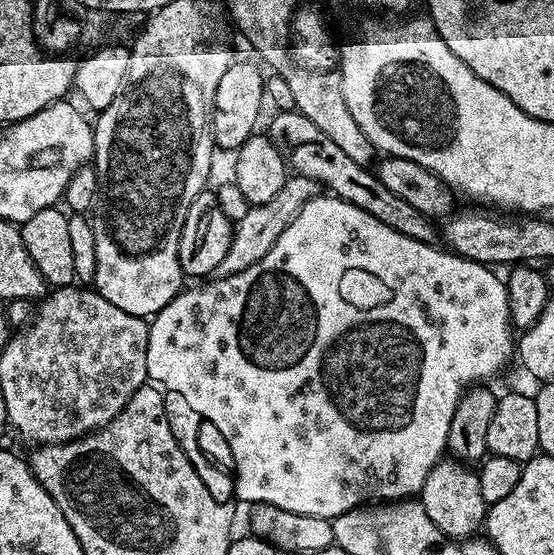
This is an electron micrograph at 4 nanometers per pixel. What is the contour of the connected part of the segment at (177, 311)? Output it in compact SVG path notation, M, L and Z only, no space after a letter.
M318 194L310 202L306 202L306 206L302 206L302 210L296 215L294 222L290 222L286 226L286 230L282 230L278 242L274 242L274 246L268 251L266 258L254 262L254 265L247 267L246 270L238 271L234 275L215 277L211 282L201 283L204 285L200 289L192 288L189 292L188 289L181 290L163 310L151 317L148 326L148 345L146 346L148 380L163 389L165 393L174 392L180 395L188 403L189 410L197 412L201 421L209 420L218 426L219 430L222 430L222 435L230 444L230 451L233 455L232 468L236 472L236 496L240 500L245 500L245 505L269 504L278 506L282 510L290 510L294 514L314 514L318 518L332 520L355 508L371 505L373 502L391 502L419 497L430 470L434 470L436 463L445 455L450 434L450 418L454 418L454 410L461 398L464 397L464 393L470 386L483 385L491 376L498 375L507 366L508 359L511 356L513 359L514 356L514 336L512 340L514 329L512 321L508 318L508 295L506 294L505 281L501 277L499 280L492 273L495 271L487 264L479 264L464 256L457 256L451 250L436 247L435 243L423 244L414 238L406 238L406 234L398 234L398 230L390 230L390 226L386 226L386 222L378 222L378 218L374 218L374 214L366 214L366 210L362 210L350 202L340 200L331 194Z

